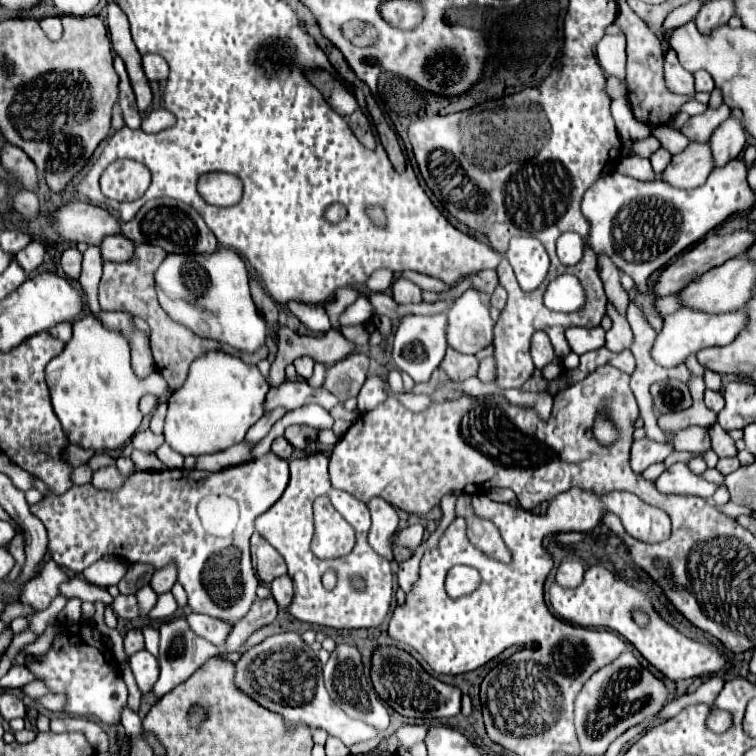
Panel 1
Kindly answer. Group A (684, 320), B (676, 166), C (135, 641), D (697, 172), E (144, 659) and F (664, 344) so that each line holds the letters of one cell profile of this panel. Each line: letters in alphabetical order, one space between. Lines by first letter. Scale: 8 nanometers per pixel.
A F
B D
C
E

